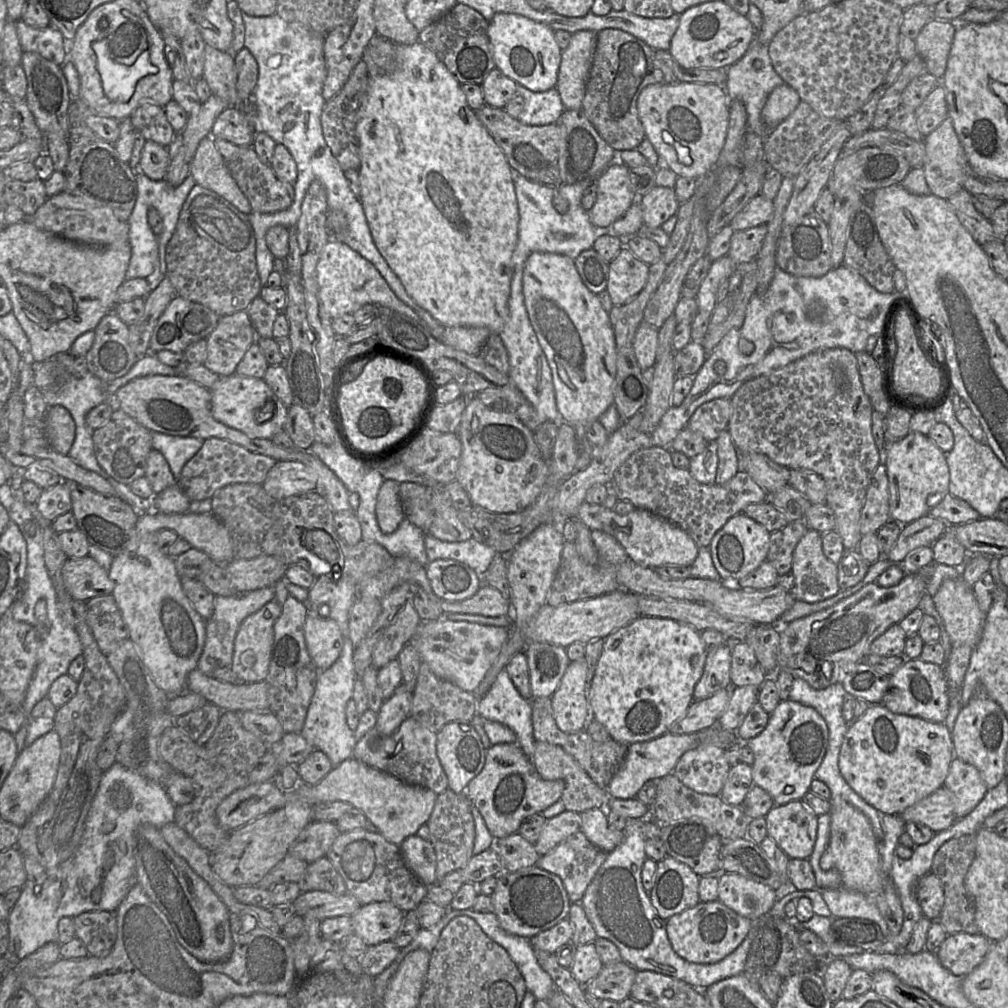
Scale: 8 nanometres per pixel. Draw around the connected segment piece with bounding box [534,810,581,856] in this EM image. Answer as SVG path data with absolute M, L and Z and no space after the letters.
M565 810L546 820L538 840L534 843L535 849L540 856L545 855L577 831L581 831L581 814Z

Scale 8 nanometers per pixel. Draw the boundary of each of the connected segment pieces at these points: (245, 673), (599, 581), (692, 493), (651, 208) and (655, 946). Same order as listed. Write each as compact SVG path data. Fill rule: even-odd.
M273 599L248 615L239 625L230 664L239 681L253 683L266 679L274 639L273 626L281 610L282 605ZM245 651L253 652L254 661L251 665L241 661Z
M592 530L591 537L598 552L598 563L596 565L586 563L579 556L574 542L565 541L560 565L549 590L546 604L558 606L563 603L598 597L621 588L616 579L617 567L630 558L612 535L600 530Z
M651 446L634 452L614 473L609 489L619 500L631 502L635 508L645 509L657 514L682 528L698 547L709 547L715 534L733 516L742 513L752 503L769 501L769 494L744 470L725 484L702 484L698 482L688 469L674 466L669 448Z
M655 185L649 192L639 197L643 211L643 223L652 228L661 227L677 214L680 203L674 188Z
M628 819L623 829L624 839L613 851L611 851L604 863L597 871L595 877L587 887L584 896L579 903L582 905L587 918L595 929L597 937L610 940L618 948L624 962L636 970L650 970L666 976L671 976L692 985L696 989L705 990L712 984L729 977L741 974L747 961L751 947L751 930L742 943L728 956L712 964L698 964L688 962L681 958L672 948L667 936L666 920L663 920L653 907L642 885L642 867L646 860L645 841L643 836L644 819Z

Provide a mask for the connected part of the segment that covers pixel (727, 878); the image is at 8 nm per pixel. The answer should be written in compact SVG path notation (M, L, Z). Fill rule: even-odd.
M721 872L717 900L738 915L756 921L772 909L776 891L739 874Z

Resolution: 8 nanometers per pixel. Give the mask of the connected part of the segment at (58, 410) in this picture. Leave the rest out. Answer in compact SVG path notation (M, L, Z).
M61 405L48 407L45 431L50 448L60 454L68 455L75 438L75 430L75 422L65 407Z

